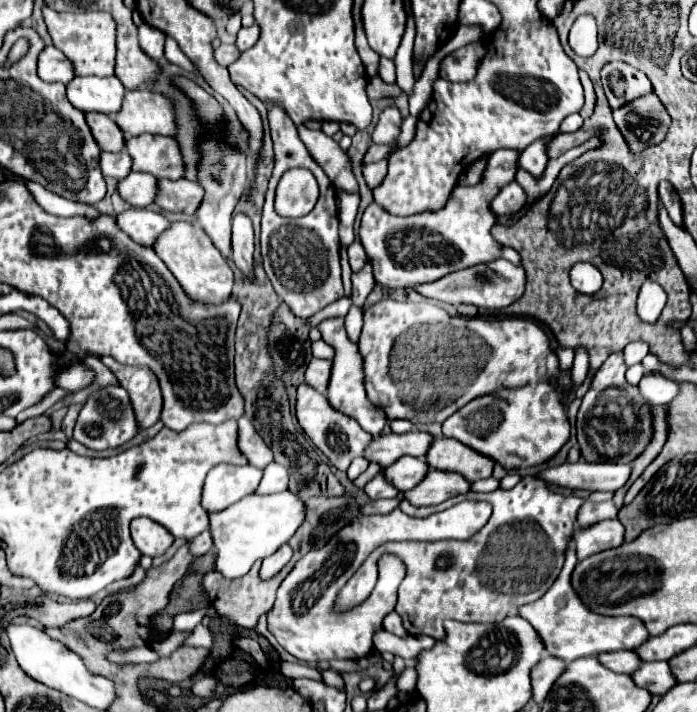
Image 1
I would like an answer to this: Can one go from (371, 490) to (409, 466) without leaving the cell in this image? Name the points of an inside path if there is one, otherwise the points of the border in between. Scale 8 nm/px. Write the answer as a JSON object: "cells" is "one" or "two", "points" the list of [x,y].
{"cells":"two","points":[[383,469],[386,482],[389,482],[391,485],[395,485],[399,492]]}

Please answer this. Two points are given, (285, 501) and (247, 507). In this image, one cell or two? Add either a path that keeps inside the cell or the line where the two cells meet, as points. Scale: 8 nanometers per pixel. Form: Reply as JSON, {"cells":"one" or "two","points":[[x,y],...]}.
{"cells":"one","points":[[265,507]]}

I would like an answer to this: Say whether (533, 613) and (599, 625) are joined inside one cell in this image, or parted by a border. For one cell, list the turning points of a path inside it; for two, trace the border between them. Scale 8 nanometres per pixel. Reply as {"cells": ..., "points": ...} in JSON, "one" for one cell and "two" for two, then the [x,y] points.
{"cells":"one","points":[[555,637],[588,632]]}

